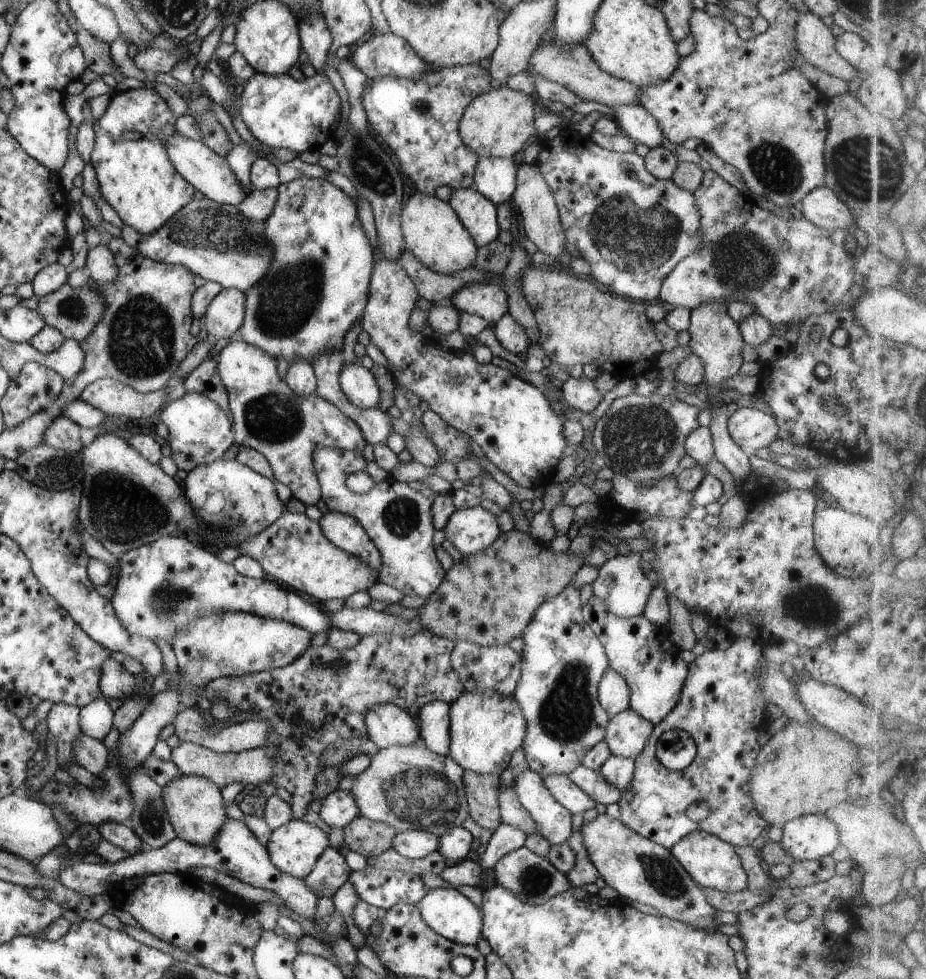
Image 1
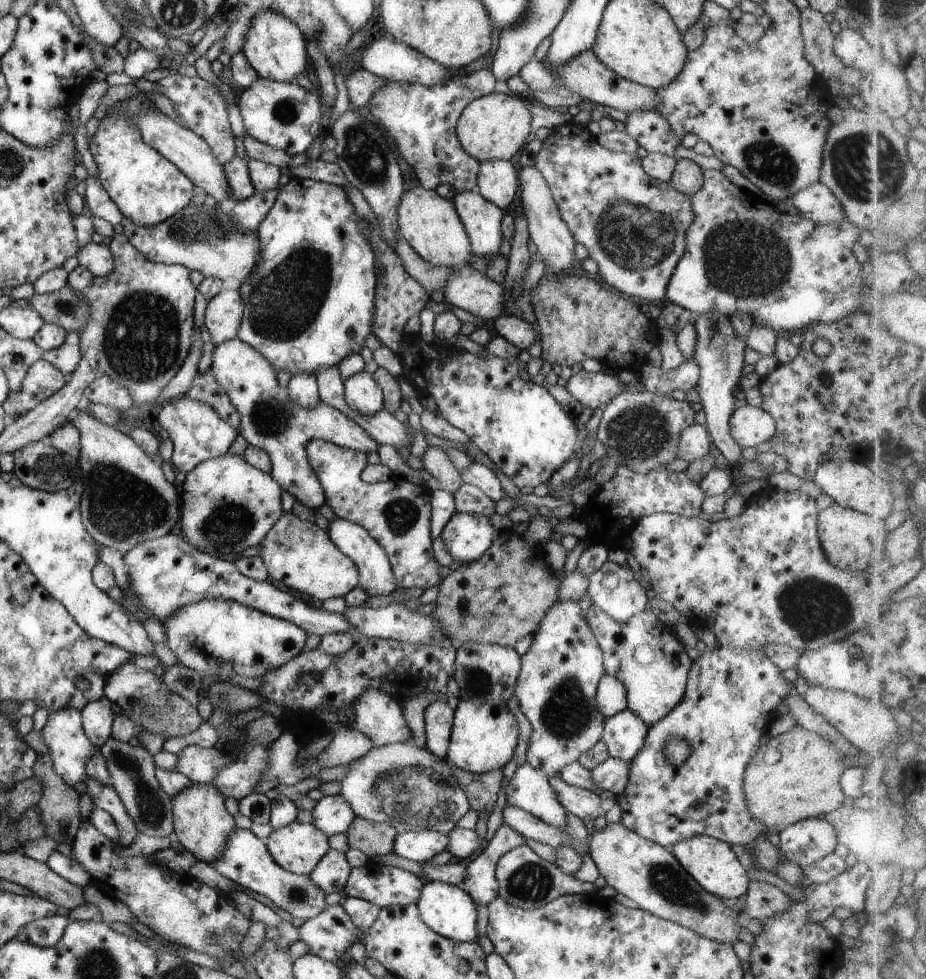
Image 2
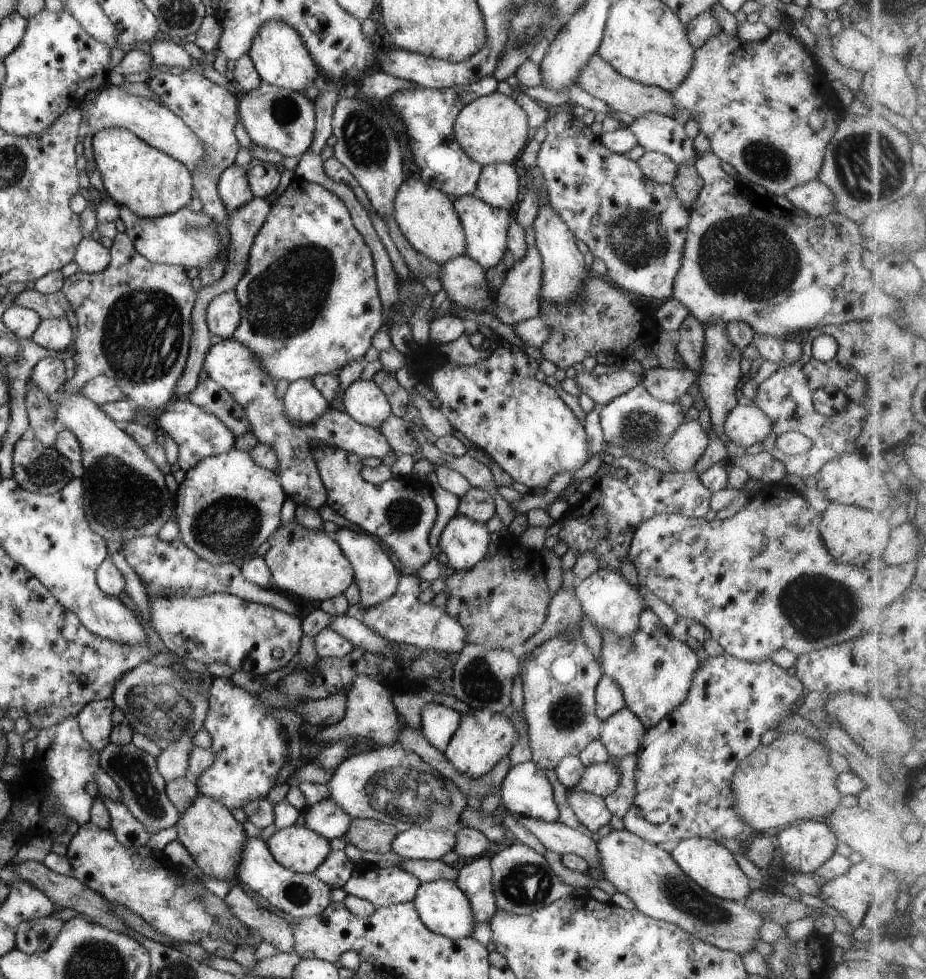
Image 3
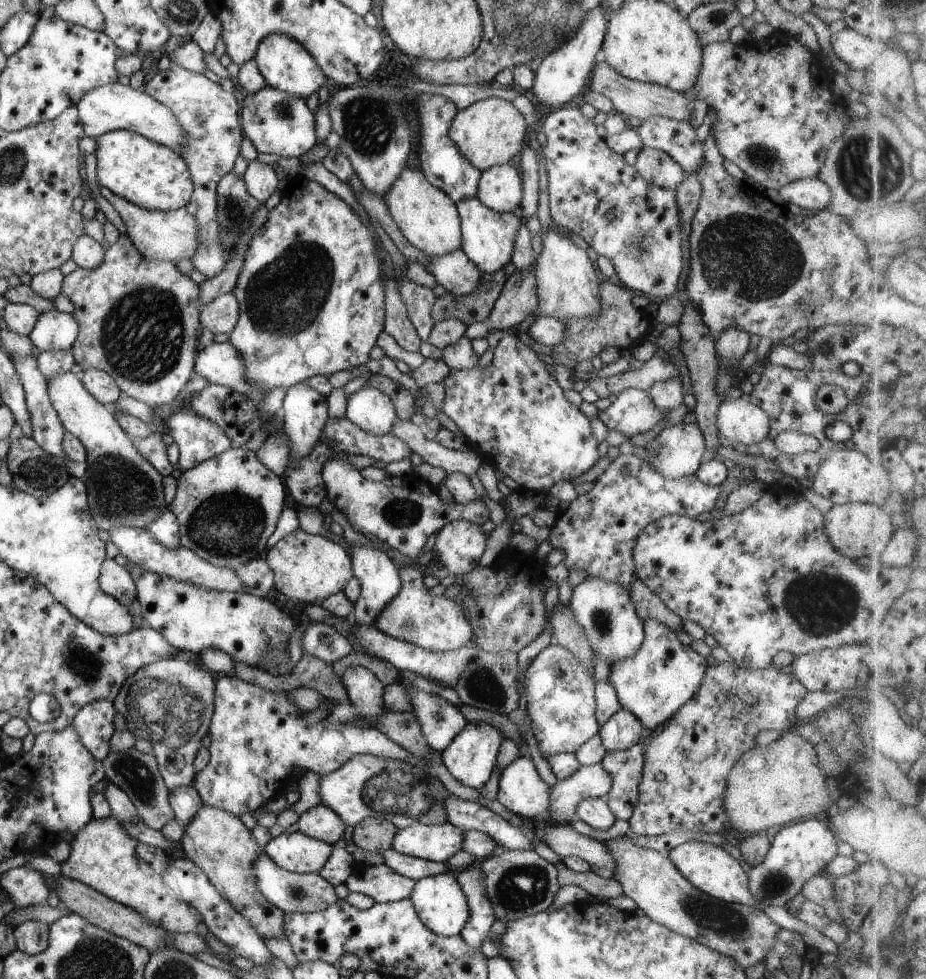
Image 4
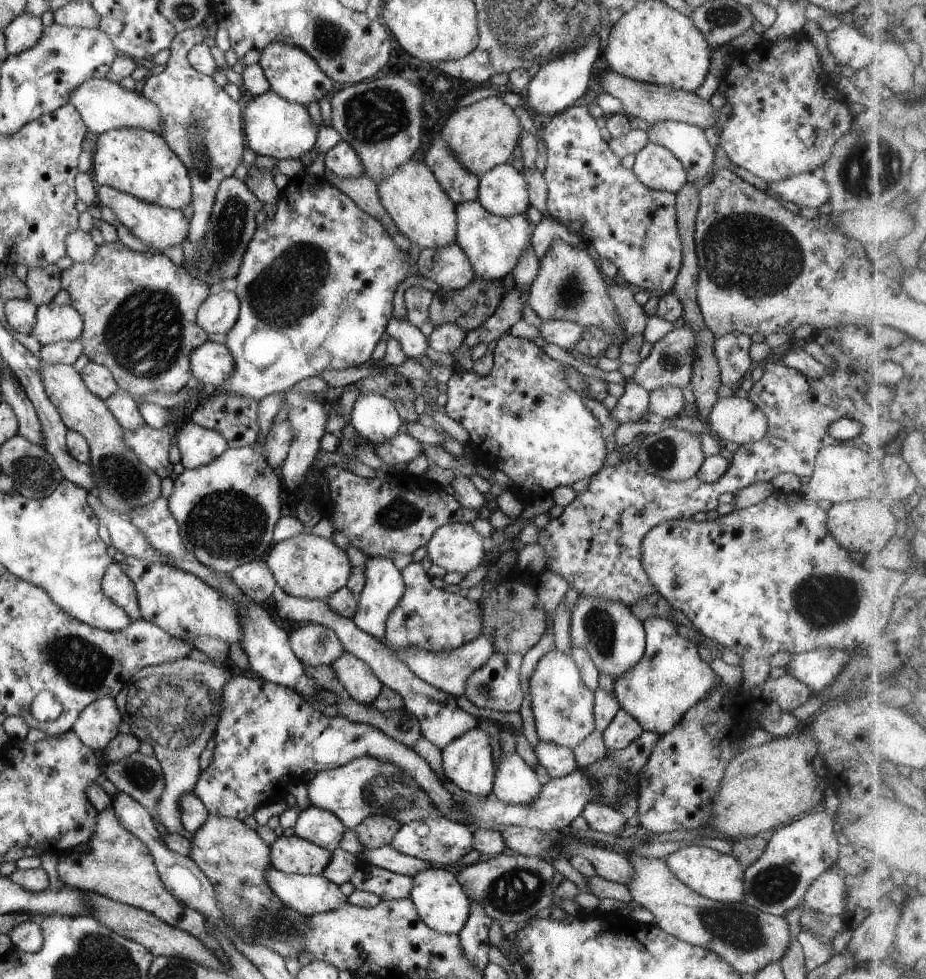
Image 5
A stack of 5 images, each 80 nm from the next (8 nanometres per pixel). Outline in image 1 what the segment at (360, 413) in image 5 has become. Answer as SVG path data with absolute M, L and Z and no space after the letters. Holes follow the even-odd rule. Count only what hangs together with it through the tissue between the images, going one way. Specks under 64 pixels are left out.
M358 361L342 368L340 389L348 401L360 410L376 408L380 404L380 390L372 372Z

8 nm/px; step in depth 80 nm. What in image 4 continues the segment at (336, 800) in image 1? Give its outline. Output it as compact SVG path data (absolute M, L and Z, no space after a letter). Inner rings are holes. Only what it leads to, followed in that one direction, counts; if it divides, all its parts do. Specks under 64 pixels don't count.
M322 802L302 813L296 826L305 835L323 840L331 845L343 838L343 834L346 832L346 823L341 816Z

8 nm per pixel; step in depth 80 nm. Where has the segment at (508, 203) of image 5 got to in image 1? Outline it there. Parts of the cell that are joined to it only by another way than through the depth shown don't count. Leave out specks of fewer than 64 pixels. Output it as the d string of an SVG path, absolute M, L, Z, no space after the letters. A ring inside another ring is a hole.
M512 157L479 158L473 190L488 198L494 205L510 202L516 190L517 166Z

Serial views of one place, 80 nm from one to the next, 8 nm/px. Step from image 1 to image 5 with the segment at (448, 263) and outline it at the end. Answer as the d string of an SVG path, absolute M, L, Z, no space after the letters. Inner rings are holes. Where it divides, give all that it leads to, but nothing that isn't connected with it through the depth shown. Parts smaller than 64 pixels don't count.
M411 159L377 184L377 191L386 212L392 217L399 231L419 248L437 249L456 243L456 205L442 190L434 173L425 165Z

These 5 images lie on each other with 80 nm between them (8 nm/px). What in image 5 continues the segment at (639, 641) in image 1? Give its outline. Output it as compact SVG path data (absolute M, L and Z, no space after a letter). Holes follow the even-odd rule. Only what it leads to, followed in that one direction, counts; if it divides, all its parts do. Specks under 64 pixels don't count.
M657 615L643 622L645 651L641 659L613 680L613 695L645 730L659 735L671 731L692 705L703 699L721 678L700 657L698 645L680 636L673 623Z

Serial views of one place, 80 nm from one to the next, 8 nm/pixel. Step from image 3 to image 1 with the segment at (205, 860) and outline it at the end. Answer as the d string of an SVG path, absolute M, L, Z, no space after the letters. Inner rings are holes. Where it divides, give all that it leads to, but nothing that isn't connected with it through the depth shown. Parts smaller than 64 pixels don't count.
M182 775L180 778L172 780L170 784L166 784L162 788L162 802L166 806L168 819L177 837L190 844L195 843L196 846L212 844L214 838L218 836L220 828L226 826L226 820L228 820L221 789L208 778Z

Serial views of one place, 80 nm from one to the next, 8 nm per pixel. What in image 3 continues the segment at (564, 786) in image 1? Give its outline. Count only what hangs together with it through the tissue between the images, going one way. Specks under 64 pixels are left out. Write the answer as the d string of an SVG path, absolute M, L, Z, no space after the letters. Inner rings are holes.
M578 789L567 790L567 803L580 822L592 832L609 823L613 816L602 797Z

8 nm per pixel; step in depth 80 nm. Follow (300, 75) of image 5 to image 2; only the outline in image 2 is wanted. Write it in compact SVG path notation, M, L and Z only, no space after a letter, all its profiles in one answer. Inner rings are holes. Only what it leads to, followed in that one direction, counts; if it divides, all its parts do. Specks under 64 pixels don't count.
M272 10L258 12L252 18L252 24L246 32L242 53L248 63L256 70L260 78L268 78L276 82L297 82L300 74L311 72L312 65L305 40L300 28L286 19L286 16Z

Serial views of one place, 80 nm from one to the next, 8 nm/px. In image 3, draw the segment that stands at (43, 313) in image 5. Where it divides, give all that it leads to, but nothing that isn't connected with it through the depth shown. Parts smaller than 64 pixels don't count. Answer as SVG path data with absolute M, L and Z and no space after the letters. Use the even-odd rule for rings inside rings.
M66 317L64 319L42 318L40 326L31 339L46 350L61 352L72 346L74 342L73 328Z

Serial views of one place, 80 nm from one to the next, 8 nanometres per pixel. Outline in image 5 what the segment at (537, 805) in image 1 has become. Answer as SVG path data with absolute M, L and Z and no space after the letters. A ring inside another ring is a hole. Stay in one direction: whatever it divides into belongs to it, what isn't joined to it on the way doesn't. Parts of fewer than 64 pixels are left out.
M502 753L493 784L494 798L506 804L526 806L536 800L542 787L537 772L518 753Z

